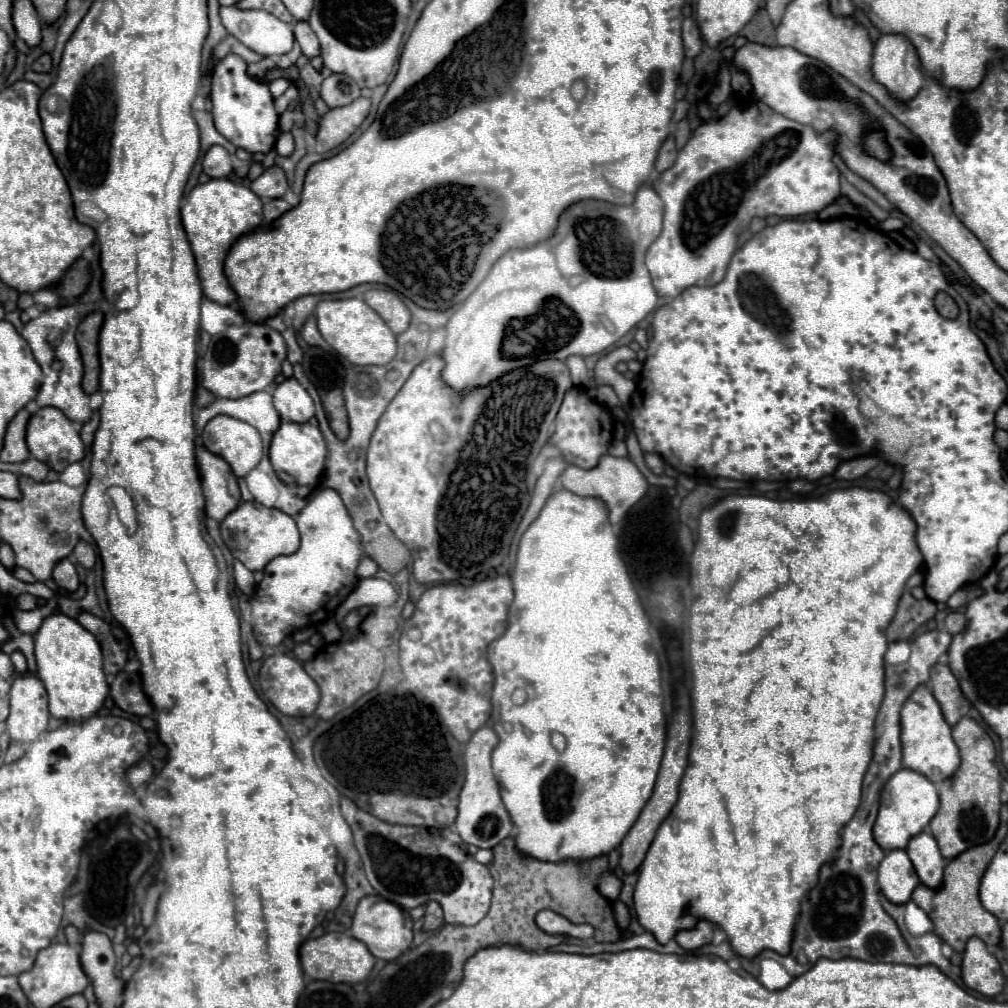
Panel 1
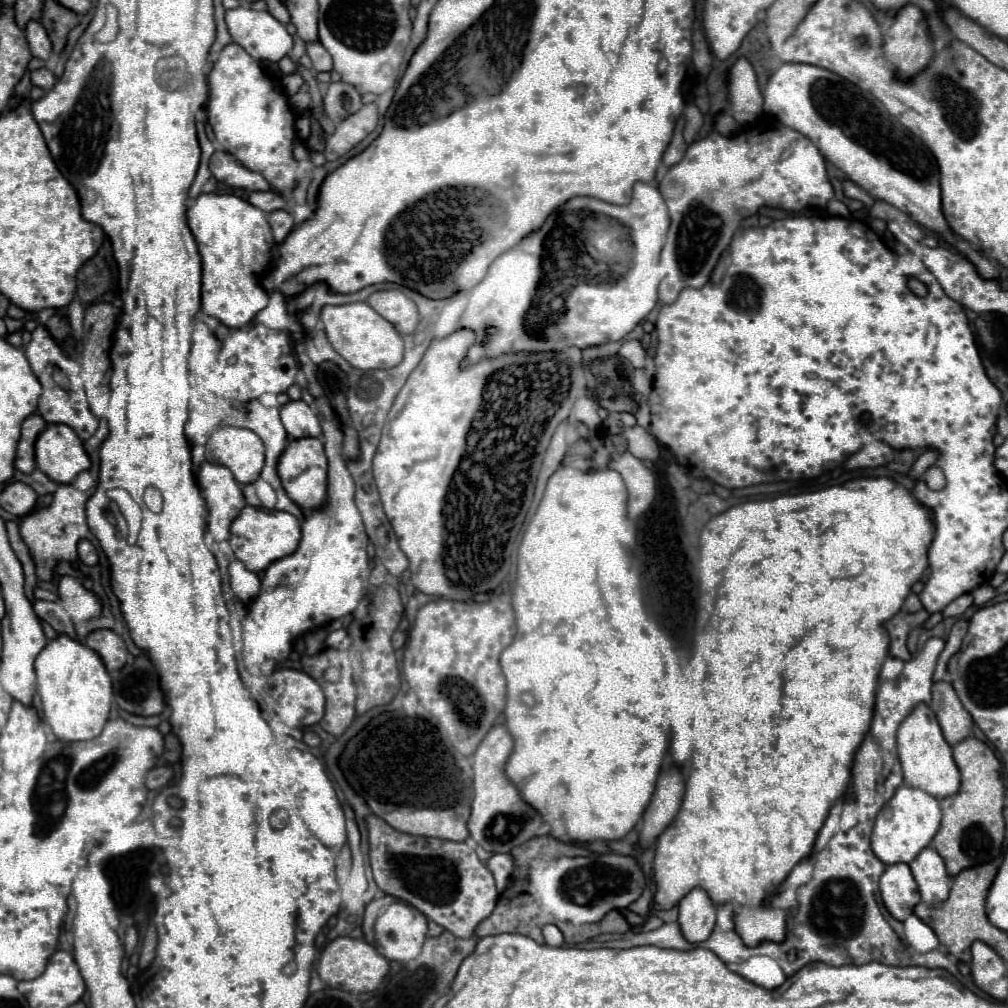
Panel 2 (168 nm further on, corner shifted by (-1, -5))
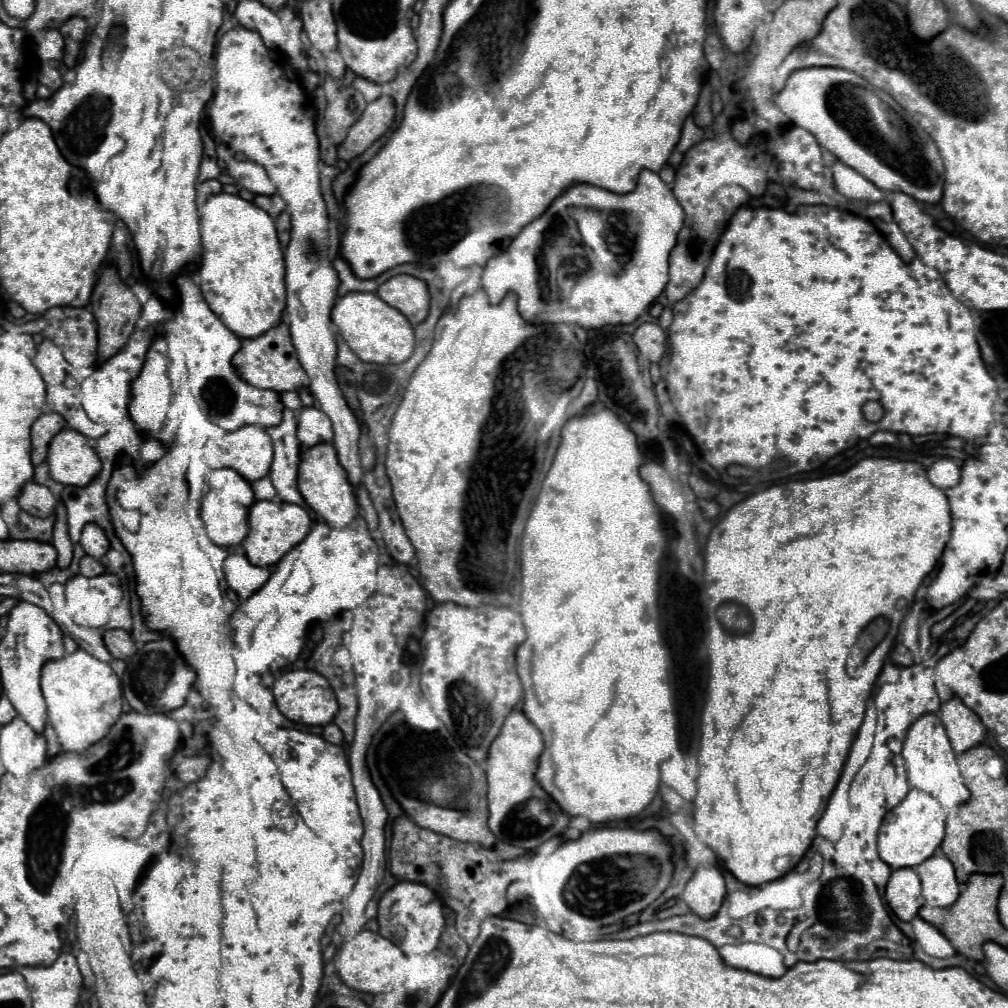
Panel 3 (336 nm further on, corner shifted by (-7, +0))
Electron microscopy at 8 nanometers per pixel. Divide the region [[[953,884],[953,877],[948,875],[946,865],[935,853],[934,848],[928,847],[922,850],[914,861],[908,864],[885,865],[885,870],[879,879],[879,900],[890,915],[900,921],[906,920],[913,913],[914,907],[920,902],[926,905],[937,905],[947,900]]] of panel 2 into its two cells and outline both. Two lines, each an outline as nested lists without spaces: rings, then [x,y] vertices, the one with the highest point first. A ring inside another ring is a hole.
[[[934,848],[922,850],[909,865],[914,881],[918,886],[921,902],[937,905],[947,900],[953,884],[953,877],[948,875],[946,865],[935,853]]]
[[[908,864],[885,865],[878,896],[880,903],[884,902],[887,911],[898,921],[906,920],[913,913],[921,896]]]

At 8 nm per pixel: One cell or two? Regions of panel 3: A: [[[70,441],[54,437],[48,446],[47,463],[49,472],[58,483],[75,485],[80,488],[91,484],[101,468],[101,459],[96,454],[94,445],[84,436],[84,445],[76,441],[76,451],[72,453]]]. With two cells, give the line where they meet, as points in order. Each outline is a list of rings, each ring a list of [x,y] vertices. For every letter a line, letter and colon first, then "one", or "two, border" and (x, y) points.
A: one

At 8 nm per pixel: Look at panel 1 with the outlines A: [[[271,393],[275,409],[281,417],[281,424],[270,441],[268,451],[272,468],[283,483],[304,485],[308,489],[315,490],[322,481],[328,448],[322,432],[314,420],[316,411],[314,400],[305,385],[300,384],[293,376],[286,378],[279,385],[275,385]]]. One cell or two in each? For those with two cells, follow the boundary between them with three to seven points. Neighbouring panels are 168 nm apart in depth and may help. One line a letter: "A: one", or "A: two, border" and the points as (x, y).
A: two, border (281, 420), (293, 420), (295, 422), (314, 421)

